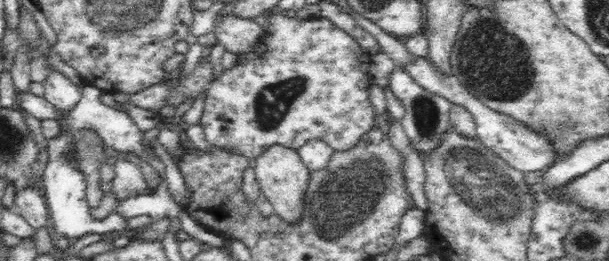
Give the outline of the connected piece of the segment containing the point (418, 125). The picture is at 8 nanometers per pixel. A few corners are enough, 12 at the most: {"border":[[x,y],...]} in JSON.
{"border":[[403,67],[389,88],[414,151],[442,145],[453,103],[418,86]]}

